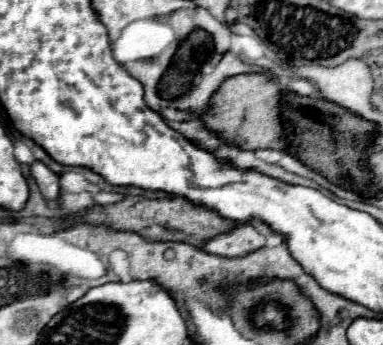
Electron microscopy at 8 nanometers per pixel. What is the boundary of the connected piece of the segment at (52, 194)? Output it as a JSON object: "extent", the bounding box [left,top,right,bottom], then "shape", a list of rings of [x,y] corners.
{"extent":[31,162,61,200],"shape":[[[35,162],[31,166],[31,174],[37,180],[37,186],[43,194],[45,200],[59,200],[61,196],[61,186],[59,186],[59,176],[55,172],[51,172],[43,162]]]}

